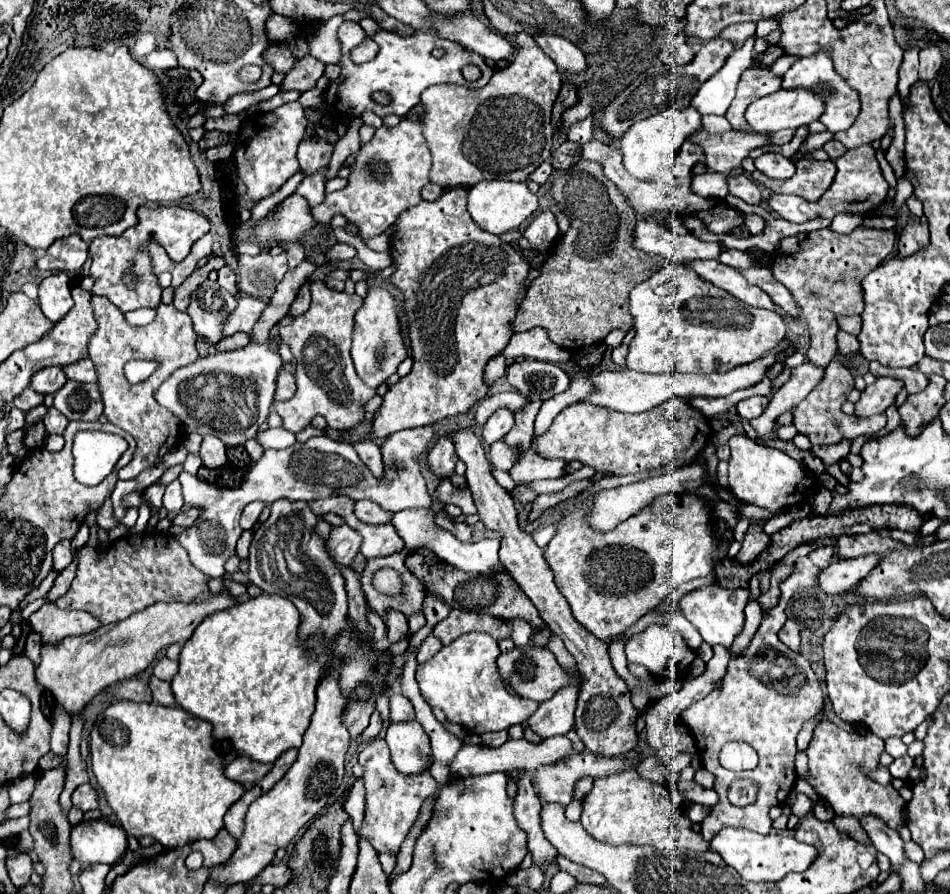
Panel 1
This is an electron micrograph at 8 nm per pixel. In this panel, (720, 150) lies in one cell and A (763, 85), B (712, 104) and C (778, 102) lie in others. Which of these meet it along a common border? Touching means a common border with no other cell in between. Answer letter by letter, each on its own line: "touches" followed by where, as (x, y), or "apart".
A: touches (739, 129)
B: apart
C: touches (758, 132)

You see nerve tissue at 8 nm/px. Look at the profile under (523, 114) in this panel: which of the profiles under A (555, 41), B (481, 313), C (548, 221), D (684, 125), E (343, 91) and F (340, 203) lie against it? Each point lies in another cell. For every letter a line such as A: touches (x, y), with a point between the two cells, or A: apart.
A: touches (547, 55)
B: touches (456, 186)
C: apart
D: apart
E: touches (456, 84)
F: touches (428, 149)

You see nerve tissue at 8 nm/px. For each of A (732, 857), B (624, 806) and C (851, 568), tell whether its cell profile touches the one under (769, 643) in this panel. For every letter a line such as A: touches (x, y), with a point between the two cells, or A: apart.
A: touches (744, 829)
B: touches (703, 837)
C: touches (816, 578)

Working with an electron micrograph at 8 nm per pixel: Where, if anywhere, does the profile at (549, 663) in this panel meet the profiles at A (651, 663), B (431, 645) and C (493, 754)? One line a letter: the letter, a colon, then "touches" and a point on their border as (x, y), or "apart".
A: apart
B: apart
C: apart

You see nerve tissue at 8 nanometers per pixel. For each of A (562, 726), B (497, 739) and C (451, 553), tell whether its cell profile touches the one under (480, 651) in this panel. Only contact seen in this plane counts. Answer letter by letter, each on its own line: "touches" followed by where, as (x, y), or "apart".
A: touches (533, 713)
B: touches (493, 731)
C: apart

